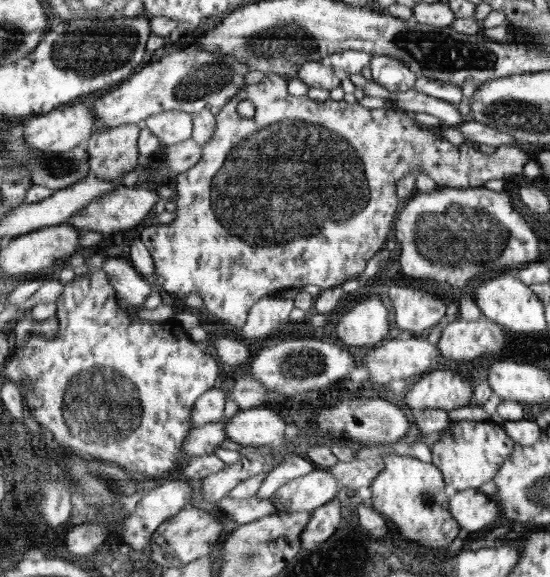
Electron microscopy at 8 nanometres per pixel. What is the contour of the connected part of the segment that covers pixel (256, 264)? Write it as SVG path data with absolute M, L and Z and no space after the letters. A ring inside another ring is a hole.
M270 74L263 77L263 80L256 85L243 86L241 91L234 96L223 107L223 110L216 116L216 129L213 138L202 147L201 159L187 171L181 172L171 182L175 190L175 199L177 204L177 217L168 225L153 225L147 227L137 234L141 241L146 245L153 265L155 265L155 275L152 277L154 286L158 289L171 291L179 296L188 296L189 294L199 294L205 299L207 311L219 320L226 321L237 330L233 334L234 338L239 334L241 327L247 321L247 315L251 306L259 299L269 297L281 288L297 288L301 290L304 285L317 285L321 290L326 290L336 286L341 286L345 277L359 275L369 259L381 249L385 243L387 233L391 231L391 213L397 211L397 195L395 195L395 185L403 175L414 174L415 179L419 173L431 176L438 186L447 186L452 188L481 187L485 185L488 179L505 180L511 175L523 174L523 167L529 163L530 158L534 158L531 148L517 145L503 145L496 149L492 155L482 153L477 145L463 143L455 147L449 141L439 139L433 135L432 129L419 126L409 117L409 114L400 110L393 109L375 109L369 110L356 103L346 103L342 101L315 102L309 100L307 96L294 97L287 93L288 79L279 77L276 74ZM241 101L251 101L255 106L255 115L251 119L243 119L237 113L237 105Z

